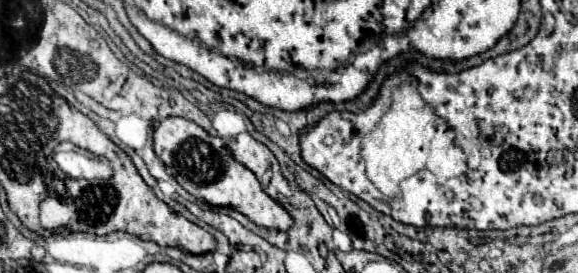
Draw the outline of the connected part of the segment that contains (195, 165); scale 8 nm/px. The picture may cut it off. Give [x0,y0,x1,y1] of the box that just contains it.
[153,117,293,231]

